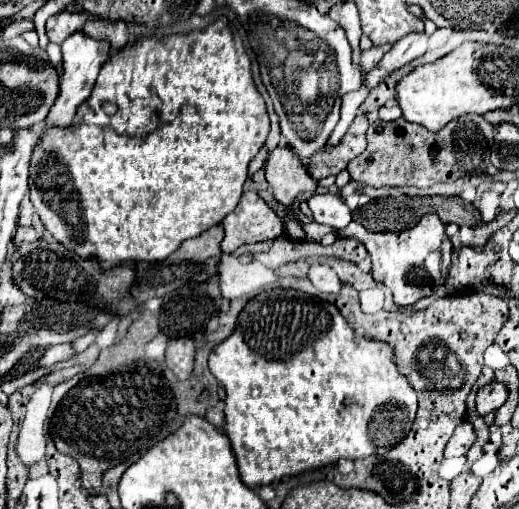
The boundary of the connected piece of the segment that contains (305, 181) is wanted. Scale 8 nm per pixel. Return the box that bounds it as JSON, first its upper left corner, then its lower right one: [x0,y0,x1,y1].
[266,144,317,204]

